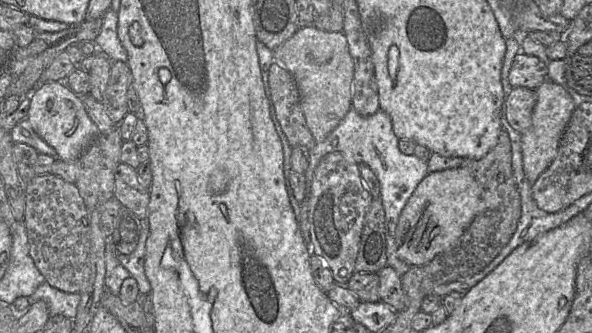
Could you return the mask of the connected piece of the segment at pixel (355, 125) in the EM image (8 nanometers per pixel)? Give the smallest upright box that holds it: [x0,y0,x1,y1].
[300,108,428,277]

